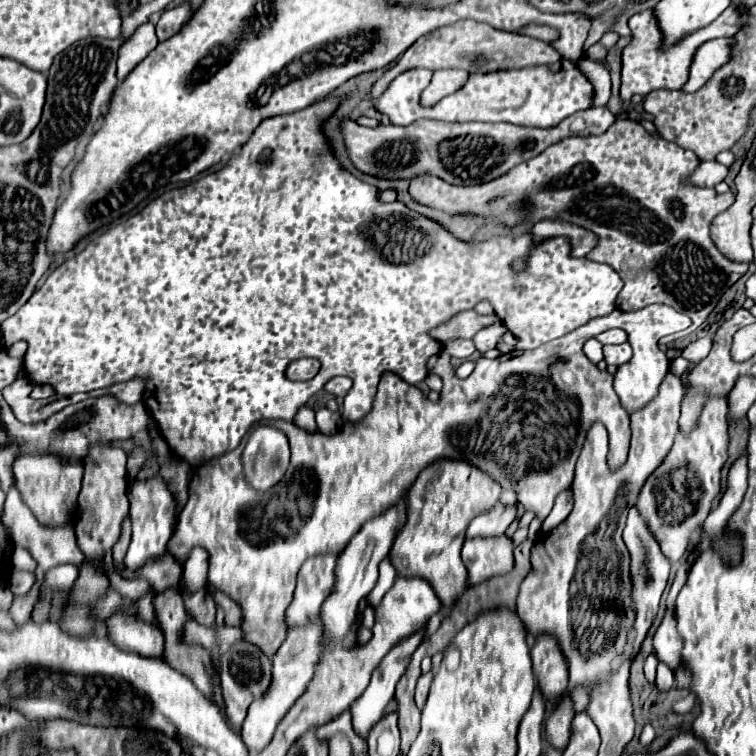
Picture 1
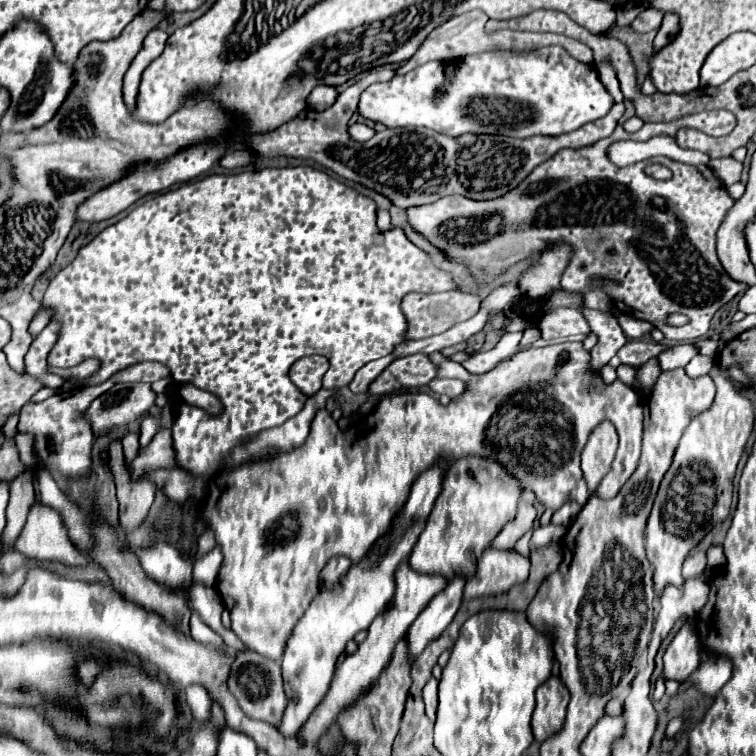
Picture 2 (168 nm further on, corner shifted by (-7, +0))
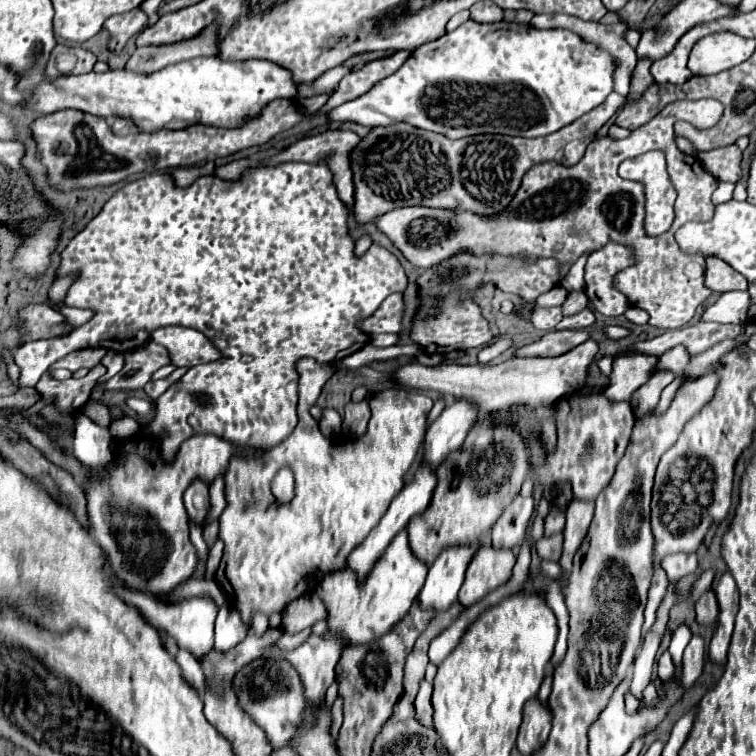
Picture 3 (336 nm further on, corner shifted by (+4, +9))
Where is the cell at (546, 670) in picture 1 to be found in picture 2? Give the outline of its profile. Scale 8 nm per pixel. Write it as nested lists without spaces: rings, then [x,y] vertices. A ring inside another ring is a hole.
[[[550,676],[536,690],[536,710],[532,716],[532,732],[538,742],[558,732],[564,724],[566,706],[570,702],[570,692],[560,676]]]

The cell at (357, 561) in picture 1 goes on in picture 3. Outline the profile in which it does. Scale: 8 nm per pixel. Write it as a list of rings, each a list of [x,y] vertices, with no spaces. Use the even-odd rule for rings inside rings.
[[[465,399],[449,401],[437,421],[427,429],[425,461],[435,469],[451,451],[457,451],[477,417],[479,407],[473,407],[473,403],[465,403]]]

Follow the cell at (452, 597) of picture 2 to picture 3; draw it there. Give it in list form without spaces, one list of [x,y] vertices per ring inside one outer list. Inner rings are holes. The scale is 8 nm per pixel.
[[[483,543],[449,547],[437,557],[437,561],[429,567],[427,581],[419,593],[423,609],[445,611],[451,607],[451,603],[457,601],[457,593],[463,585],[469,561],[481,545]]]

